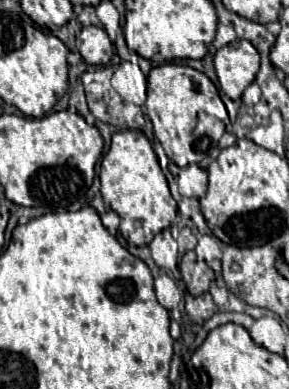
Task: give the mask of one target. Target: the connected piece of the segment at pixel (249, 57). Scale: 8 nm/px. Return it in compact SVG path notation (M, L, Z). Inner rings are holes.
M233 41L215 53L215 71L219 85L233 101L241 99L247 85L259 71L259 55L251 43Z

